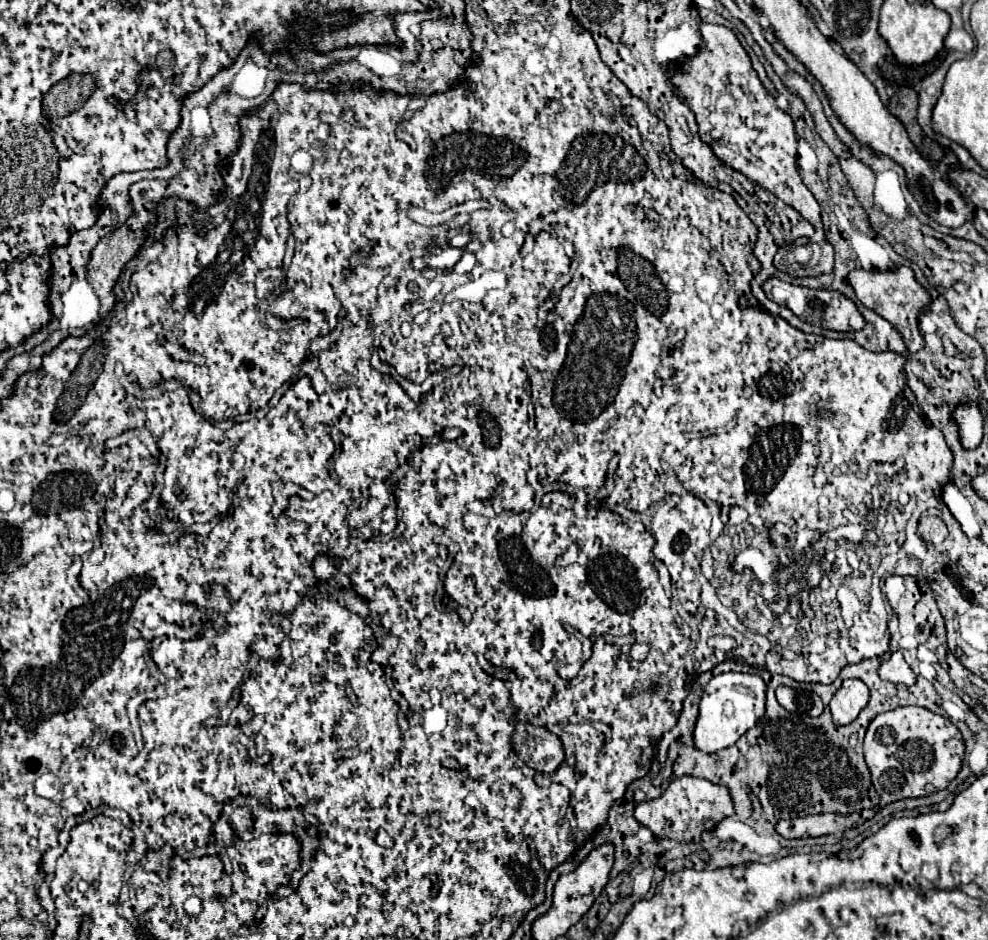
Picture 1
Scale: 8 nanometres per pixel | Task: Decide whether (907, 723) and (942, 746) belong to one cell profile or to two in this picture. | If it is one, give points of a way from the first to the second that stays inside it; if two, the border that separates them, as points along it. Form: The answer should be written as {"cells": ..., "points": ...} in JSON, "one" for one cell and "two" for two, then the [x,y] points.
{"cells":"one","points":[[903,732],[939,740]]}

